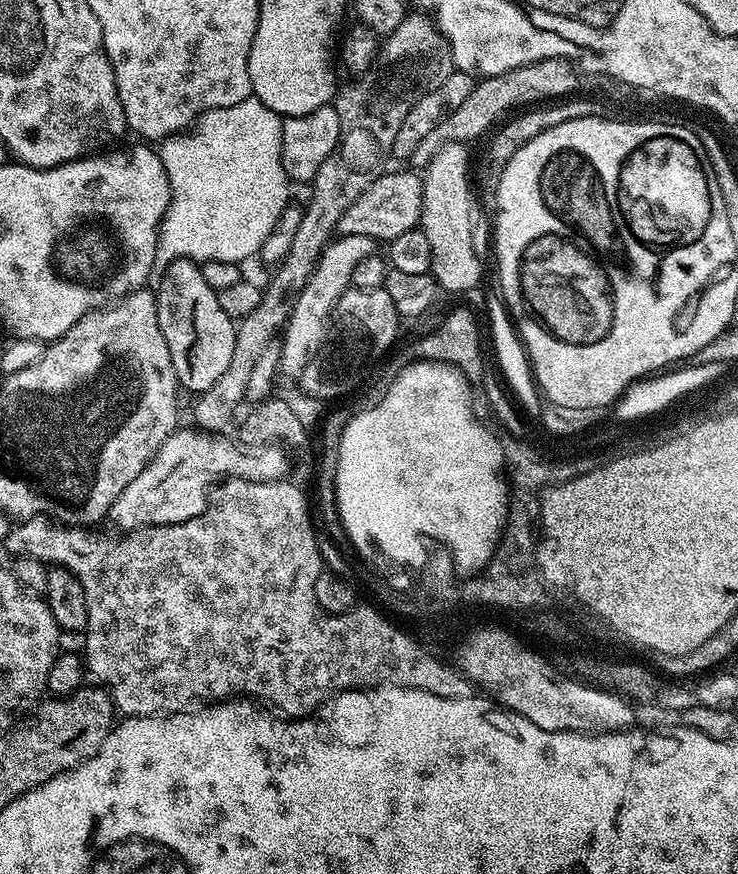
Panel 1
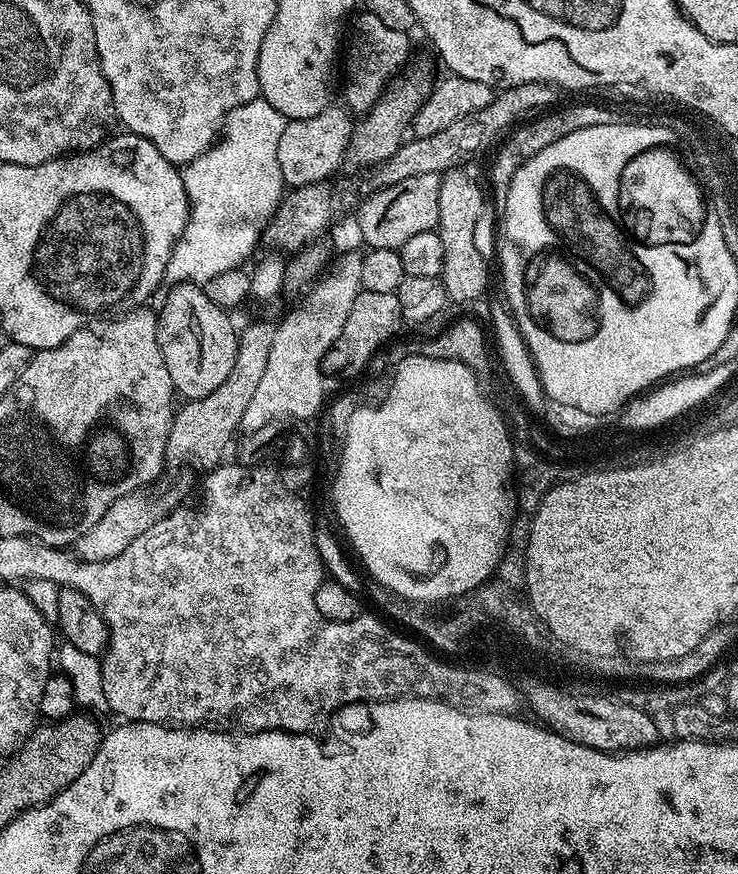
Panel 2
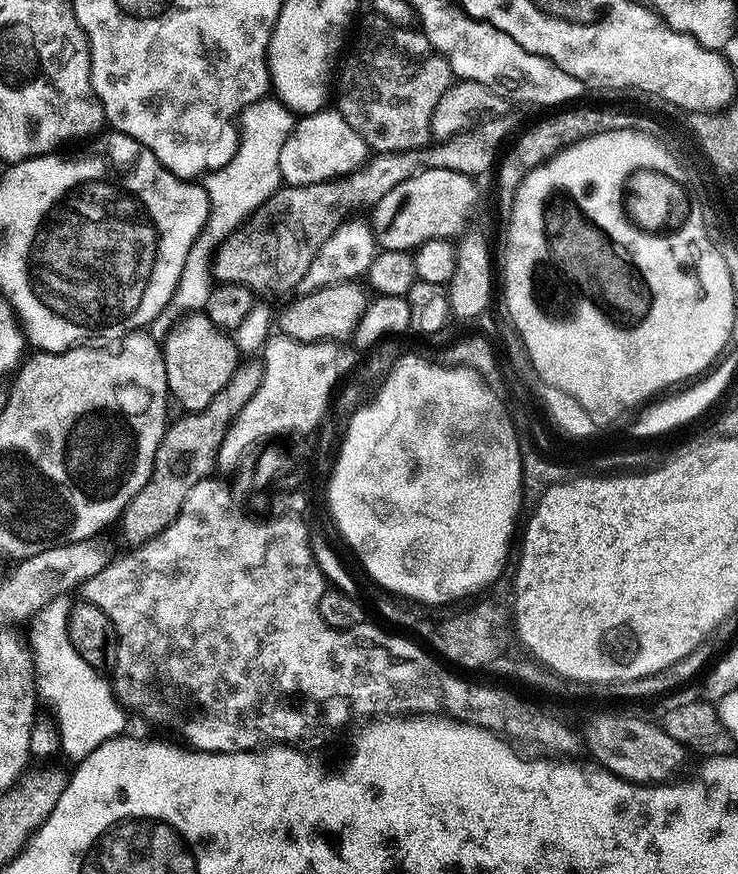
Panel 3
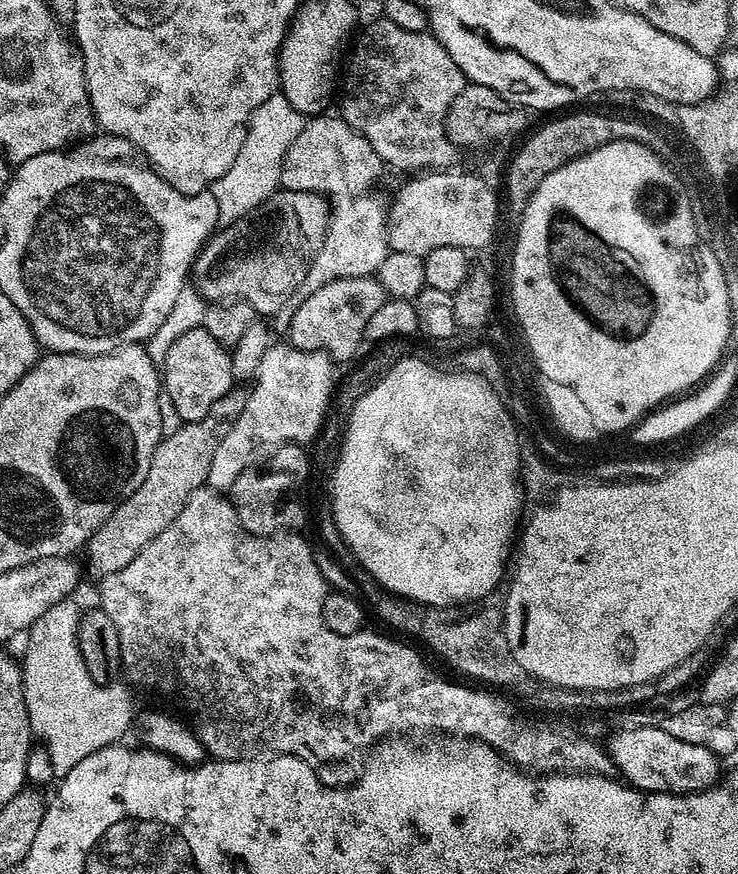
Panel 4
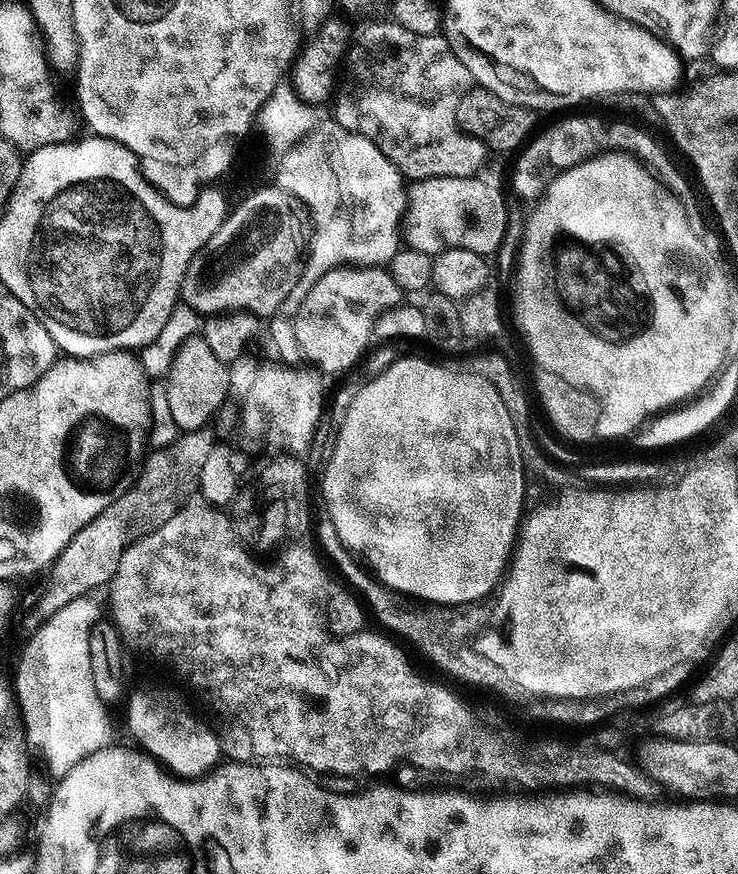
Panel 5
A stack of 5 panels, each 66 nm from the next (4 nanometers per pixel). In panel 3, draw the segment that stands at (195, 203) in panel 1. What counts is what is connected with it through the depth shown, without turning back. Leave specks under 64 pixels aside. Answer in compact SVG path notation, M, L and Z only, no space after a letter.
M275 98L254 102L240 113L238 117L240 141L234 158L230 158L226 166L203 177L202 183L208 195L208 221L204 223L200 237L193 242L186 264L182 266L176 293L168 303L169 313L203 309L206 298L214 287L212 275L214 253L232 232L235 232L253 212L257 212L275 194L276 189L281 187L278 154L282 154L282 142L286 142L293 123L293 112Z

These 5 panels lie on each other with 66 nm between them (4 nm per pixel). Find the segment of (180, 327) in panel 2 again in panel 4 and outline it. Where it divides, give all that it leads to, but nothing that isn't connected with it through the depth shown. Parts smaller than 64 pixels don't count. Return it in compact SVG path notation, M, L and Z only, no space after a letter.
M203 326L191 328L166 354L162 362L162 388L166 400L172 403L177 421L189 424L210 414L210 406L218 402L234 386L232 358L229 349L214 338Z

